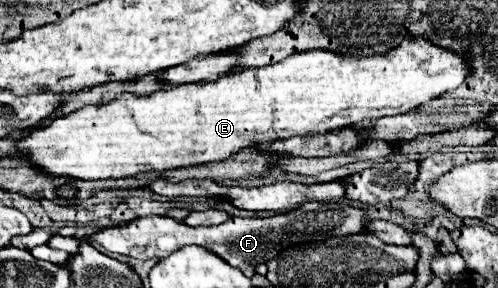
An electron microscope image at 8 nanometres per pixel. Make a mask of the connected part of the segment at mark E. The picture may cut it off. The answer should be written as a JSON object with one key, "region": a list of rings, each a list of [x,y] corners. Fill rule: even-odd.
{"region":[[[407,36],[403,40],[403,44],[399,48],[395,48],[393,52],[379,56],[351,56],[351,54],[337,54],[337,52],[327,52],[327,50],[311,50],[311,52],[301,52],[301,54],[293,54],[289,58],[285,58],[283,62],[271,64],[271,66],[263,66],[263,68],[249,68],[237,74],[225,74],[215,82],[205,82],[205,84],[183,84],[183,86],[173,86],[173,88],[165,88],[159,92],[153,92],[149,96],[135,96],[135,94],[121,94],[117,100],[113,100],[111,104],[105,106],[87,106],[79,112],[67,114],[63,118],[53,120],[49,126],[45,128],[37,128],[35,132],[31,132],[27,138],[17,140],[17,148],[19,152],[25,152],[27,158],[37,164],[39,168],[43,168],[43,172],[47,174],[55,174],[55,176],[73,176],[73,178],[83,178],[83,180],[99,180],[99,178],[127,178],[127,176],[137,176],[141,172],[165,172],[165,170],[173,170],[173,168],[183,168],[183,166],[195,166],[195,164],[203,164],[203,162],[213,162],[213,160],[225,160],[237,152],[241,152],[247,146],[255,146],[261,142],[273,142],[273,140],[283,140],[283,138],[291,138],[291,136],[305,136],[305,134],[325,134],[361,120],[375,120],[375,118],[383,118],[383,116],[395,116],[395,114],[403,114],[403,112],[411,112],[415,110],[421,102],[429,102],[433,98],[439,98],[441,94],[457,88],[461,82],[465,82],[465,76],[469,76],[469,64],[461,54],[455,54],[451,50],[443,50],[433,46],[429,40],[415,40],[413,36]]]}

